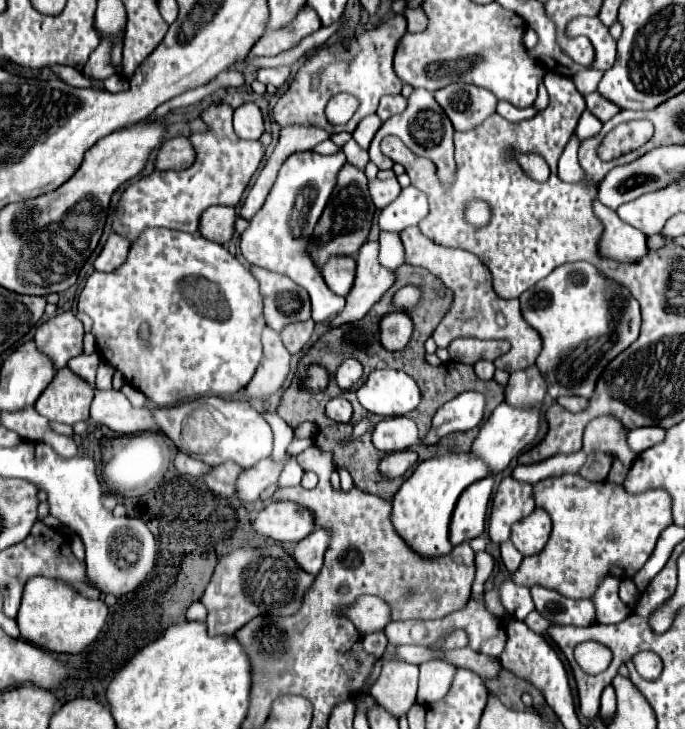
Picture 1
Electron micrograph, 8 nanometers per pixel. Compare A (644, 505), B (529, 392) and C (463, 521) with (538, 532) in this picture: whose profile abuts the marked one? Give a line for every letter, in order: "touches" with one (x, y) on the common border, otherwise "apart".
A: touches (550, 531)
B: apart
C: apart

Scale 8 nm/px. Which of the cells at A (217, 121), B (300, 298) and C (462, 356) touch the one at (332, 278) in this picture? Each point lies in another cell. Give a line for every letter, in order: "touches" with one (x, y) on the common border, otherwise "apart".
A: apart
B: apart
C: apart

